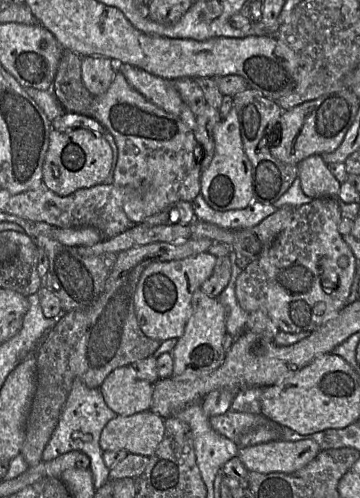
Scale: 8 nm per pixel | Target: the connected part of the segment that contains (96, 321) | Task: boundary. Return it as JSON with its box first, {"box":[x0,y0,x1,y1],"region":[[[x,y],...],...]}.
{"box":[21,239,213,467],"region":[[[187,239],[180,242],[156,242],[131,248],[116,256],[103,294],[86,310],[63,313],[36,350],[36,390],[25,426],[21,454],[29,467],[37,466],[56,429],[73,382],[81,380],[90,388],[100,388],[116,368],[155,355],[161,342],[147,337],[139,327],[134,295],[140,276],[151,263],[182,260],[208,252],[213,241]]]}

